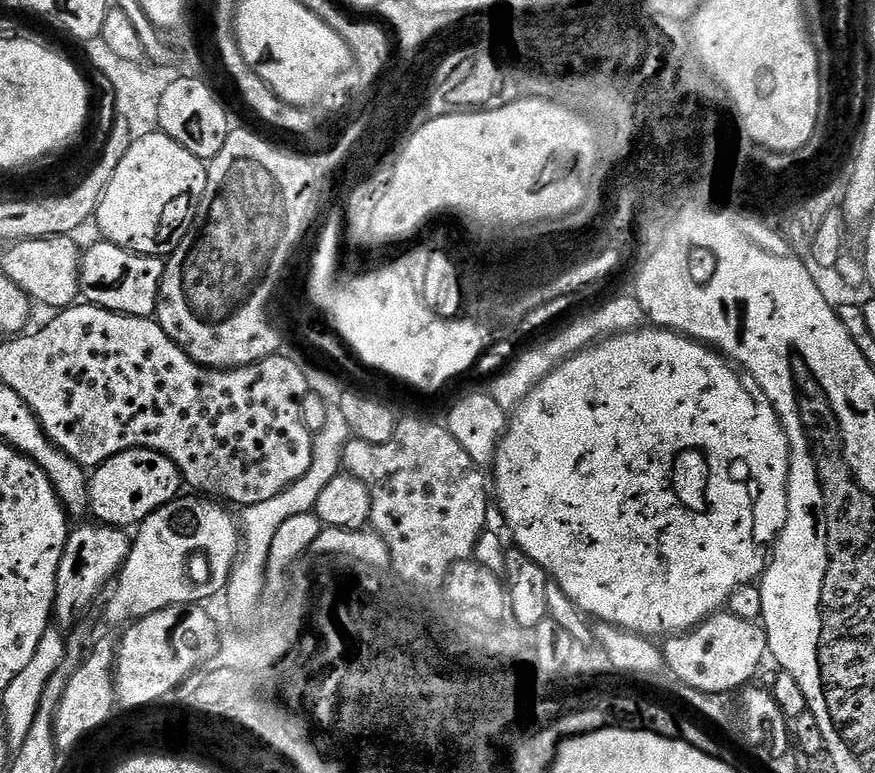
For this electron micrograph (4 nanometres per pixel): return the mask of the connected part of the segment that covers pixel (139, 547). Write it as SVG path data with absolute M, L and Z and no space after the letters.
M187 494L181 495L179 498L171 500L166 506L154 510L154 514L150 514L146 517L135 529L136 536L134 532L134 539L131 541L128 549L128 557L124 559L124 567L120 569L118 575L115 577L114 583L111 585L110 591L107 593L107 596L109 595L108 605L104 608L104 616L110 623L120 624L119 626L127 626L142 619L143 616L154 614L158 610L170 607L172 604L199 604L200 600L207 598L210 594L214 594L215 591L225 588L229 576L232 575L232 565L236 561L242 543L242 533L238 527L237 517L235 515L231 516L231 514L227 512L229 509L225 507L223 503L217 502L215 499L201 498L196 494L188 495L192 496L187 496Z

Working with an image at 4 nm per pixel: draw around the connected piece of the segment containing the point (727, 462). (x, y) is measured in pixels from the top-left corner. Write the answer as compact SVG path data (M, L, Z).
M637 326L628 332L617 332L616 335L596 341L589 348L583 348L578 354L574 354L566 362L562 362L553 372L546 374L540 382L534 385L530 394L516 408L511 409L508 417L508 427L504 429L504 435L500 438L500 445L496 448L496 458L490 465L490 484L494 489L494 500L500 503L500 512L512 531L511 543L519 548L534 563L542 568L551 583L556 584L579 606L585 617L593 621L610 623L614 627L624 628L626 631L649 638L671 638L677 634L683 634L701 624L710 616L716 615L727 605L733 585L740 583L753 583L759 581L766 567L766 552L760 549L760 544L771 545L780 532L784 529L784 523L788 517L788 439L784 433L784 427L780 425L780 417L767 402L755 400L748 393L746 385L740 381L741 373L721 353L713 350L709 345L693 340L679 332L669 332L667 328L659 326Z

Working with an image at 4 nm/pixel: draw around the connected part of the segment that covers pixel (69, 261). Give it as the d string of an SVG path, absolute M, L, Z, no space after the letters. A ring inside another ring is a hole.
M49 235L35 239L20 239L13 243L4 256L2 271L25 292L29 300L37 305L45 304L51 310L63 310L77 303L80 291L80 257L82 255L81 245L76 245L71 235Z

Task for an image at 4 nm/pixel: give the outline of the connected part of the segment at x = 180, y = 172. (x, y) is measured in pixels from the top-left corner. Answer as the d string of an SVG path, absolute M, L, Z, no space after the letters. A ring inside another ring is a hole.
M157 130L145 137L133 139L97 204L94 223L96 222L96 228L100 231L99 239L122 246L140 256L166 258L188 233L188 228L196 216L196 208L200 205L200 195L206 190L207 181L208 164L199 160L190 150L184 149L166 133Z

